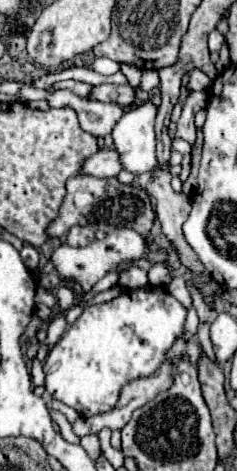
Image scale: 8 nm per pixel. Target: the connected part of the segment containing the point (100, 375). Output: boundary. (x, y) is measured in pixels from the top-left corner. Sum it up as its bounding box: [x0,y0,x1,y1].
[44,287,186,417]

